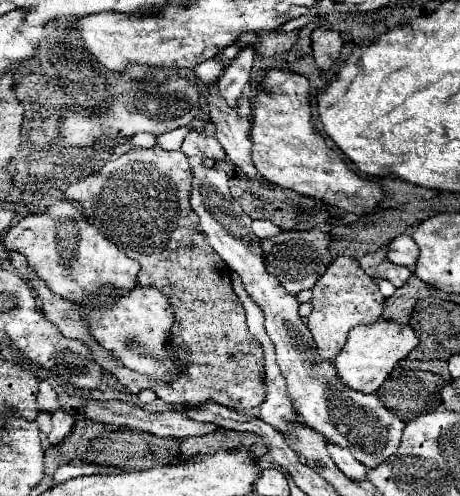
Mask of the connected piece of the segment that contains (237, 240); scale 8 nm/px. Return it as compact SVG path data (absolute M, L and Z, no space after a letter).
M197 165L193 167L191 207L199 215L199 231L207 235L209 245L221 255L231 271L239 273L245 291L261 307L265 315L265 329L271 337L277 353L277 363L287 381L289 397L295 413L301 421L321 433L329 443L347 447L357 461L365 467L375 467L395 453L401 441L405 423L383 407L379 397L363 395L341 385L331 361L319 365L311 331L299 315L299 299L279 285L277 277L271 277L265 267L261 239L251 233L253 219L241 209L241 205L229 193L229 177L223 169Z

